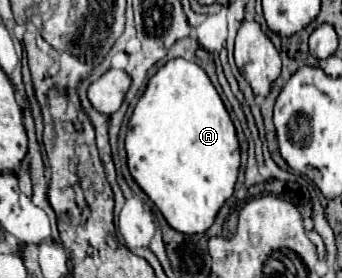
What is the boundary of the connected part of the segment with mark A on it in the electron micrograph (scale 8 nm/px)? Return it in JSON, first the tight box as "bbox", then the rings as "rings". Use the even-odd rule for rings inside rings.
{"bbox":[124,60,240,234],"rings":[[[168,60],[148,80],[148,86],[134,106],[132,118],[128,122],[124,148],[128,170],[136,184],[156,204],[166,222],[182,234],[206,232],[212,226],[216,212],[234,192],[240,168],[240,144],[236,138],[236,130],[210,78],[198,64],[190,60]]]}

